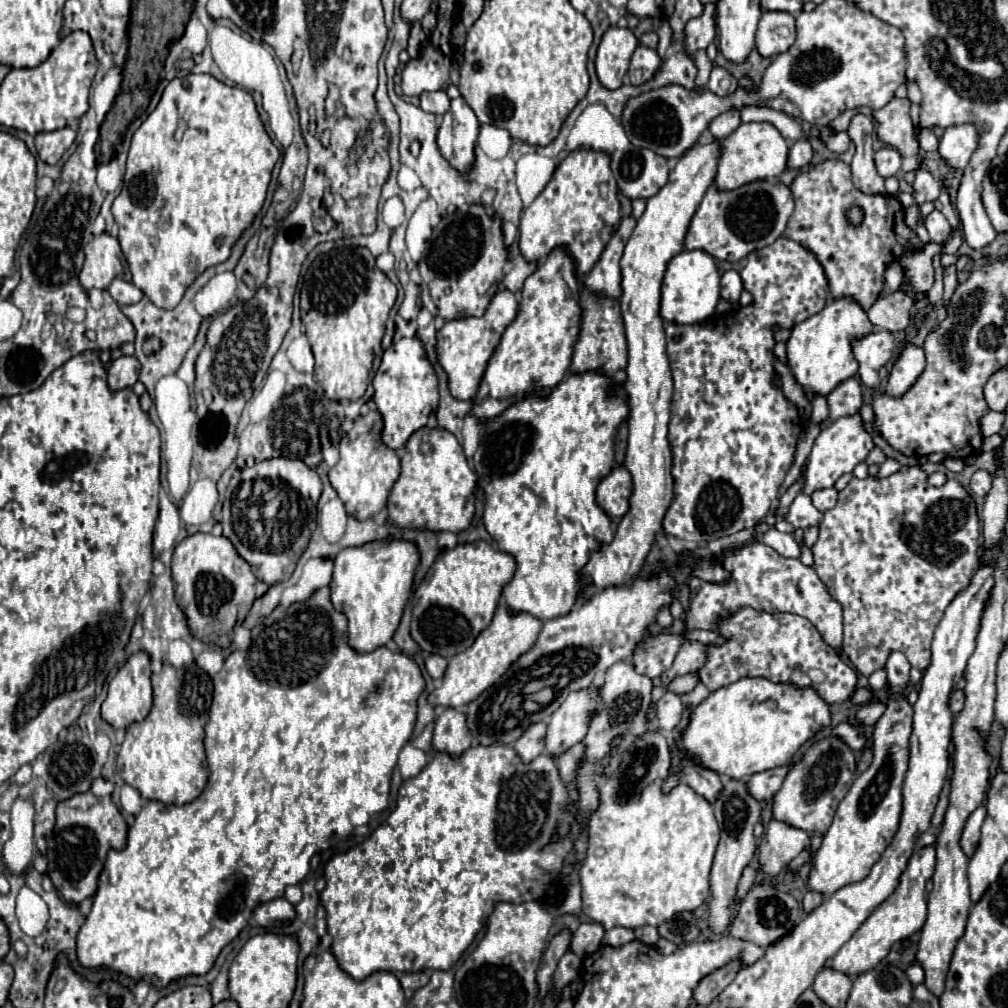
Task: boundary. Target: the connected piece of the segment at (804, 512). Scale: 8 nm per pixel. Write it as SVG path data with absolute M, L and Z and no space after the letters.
M798 494L796 500L790 504L788 514L784 516L786 522L790 522L794 528L808 528L820 524L820 512L814 508L808 494Z

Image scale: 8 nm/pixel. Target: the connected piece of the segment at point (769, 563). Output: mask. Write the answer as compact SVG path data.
M752 542L734 554L718 556L716 562L730 572L730 578L722 584L704 582L696 576L688 578L690 604L686 610L686 628L718 630L718 620L732 616L740 608L754 608L758 612L792 612L810 620L822 634L822 640L832 648L842 644L842 606L826 594L818 574L812 566L804 566L798 558L784 558L774 548Z

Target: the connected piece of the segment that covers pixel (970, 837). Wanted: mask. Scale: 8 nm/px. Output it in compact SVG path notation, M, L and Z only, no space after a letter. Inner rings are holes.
M980 806L968 816L968 820L964 824L964 830L962 830L962 836L960 836L960 848L968 858L974 854L974 850L980 842L980 828L982 828L984 818L986 818L986 808Z

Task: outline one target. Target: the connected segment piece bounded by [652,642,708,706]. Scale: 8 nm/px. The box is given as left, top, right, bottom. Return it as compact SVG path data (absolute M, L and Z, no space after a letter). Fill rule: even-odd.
M684 642L680 652L676 654L676 660L672 664L670 670L666 670L660 678L662 678L662 686L652 690L652 706L654 702L666 692L666 686L670 684L670 680L674 680L676 676L684 676L686 672L696 672L704 666L706 662L706 648L702 642Z

